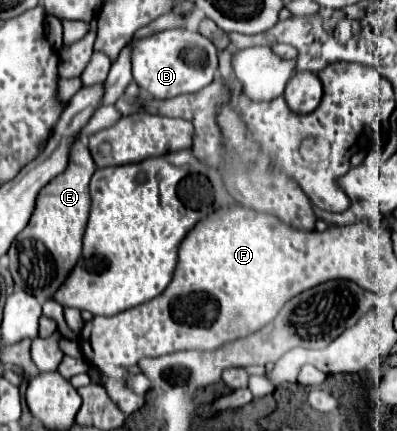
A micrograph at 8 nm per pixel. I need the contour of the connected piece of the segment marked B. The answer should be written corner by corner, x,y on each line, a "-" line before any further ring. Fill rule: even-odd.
166,29
132,45
132,75
144,93
152,99
172,99
184,93
196,93
214,81
218,69
216,47
210,39
192,29

